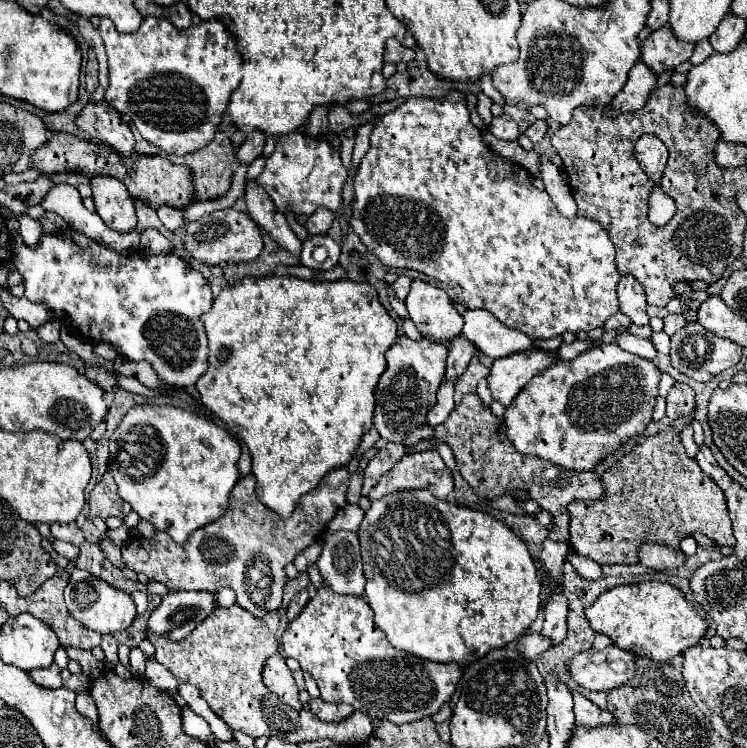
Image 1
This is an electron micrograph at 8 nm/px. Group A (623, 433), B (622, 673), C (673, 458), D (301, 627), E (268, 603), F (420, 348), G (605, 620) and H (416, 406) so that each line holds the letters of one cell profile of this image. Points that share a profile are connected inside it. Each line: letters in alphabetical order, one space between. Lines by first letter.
A
B
C
D
E
F H
G

